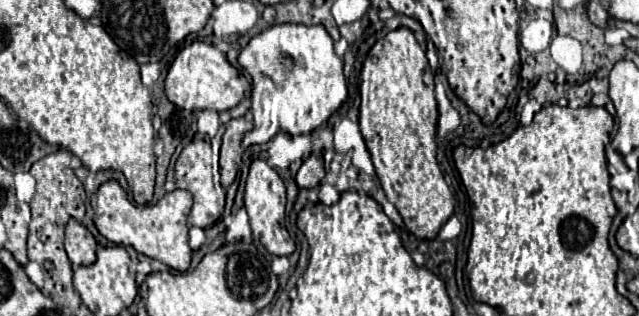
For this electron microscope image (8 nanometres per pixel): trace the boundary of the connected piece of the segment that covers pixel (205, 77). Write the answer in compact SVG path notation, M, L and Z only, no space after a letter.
M193 42L191 46L183 48L173 60L169 74L165 78L167 100L183 110L225 112L229 108L235 108L247 92L249 92L247 78L239 70L235 70L227 62L225 54L221 54L213 44L203 42Z

